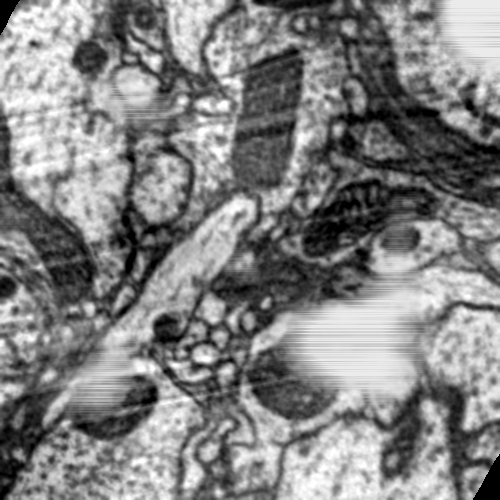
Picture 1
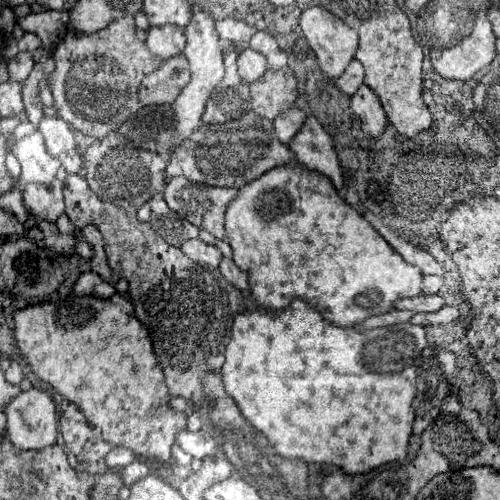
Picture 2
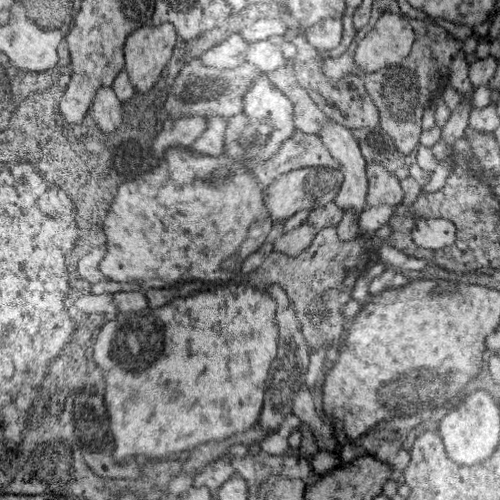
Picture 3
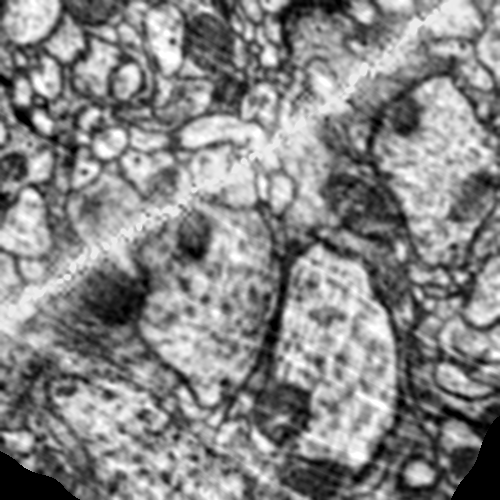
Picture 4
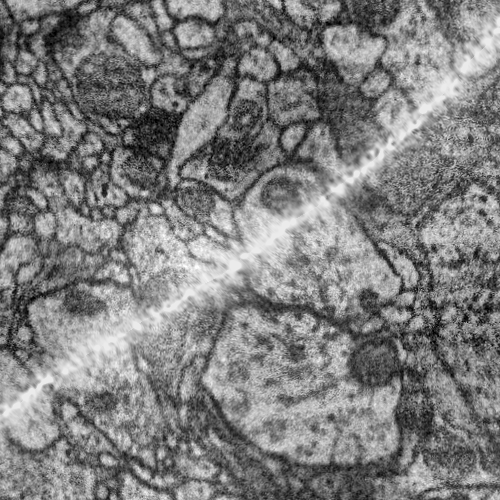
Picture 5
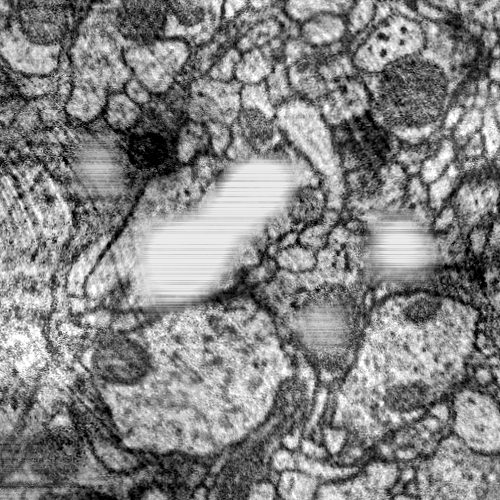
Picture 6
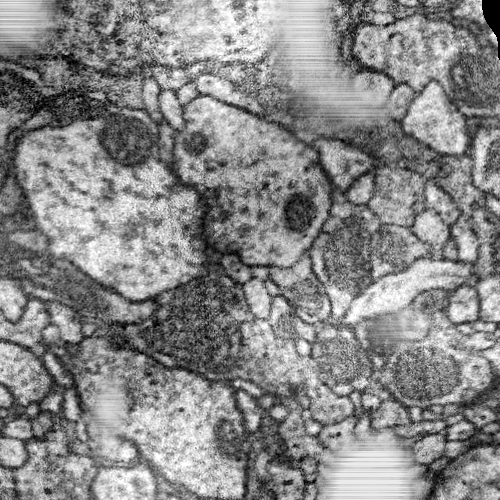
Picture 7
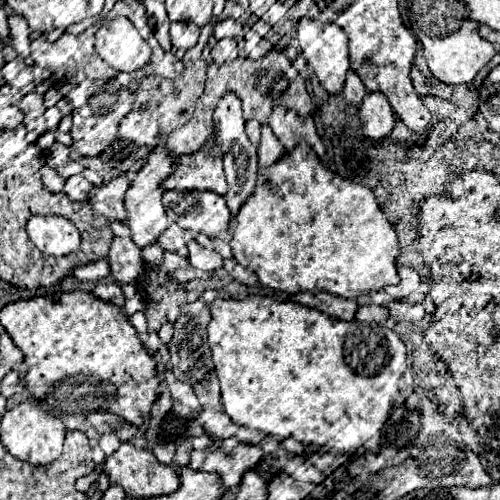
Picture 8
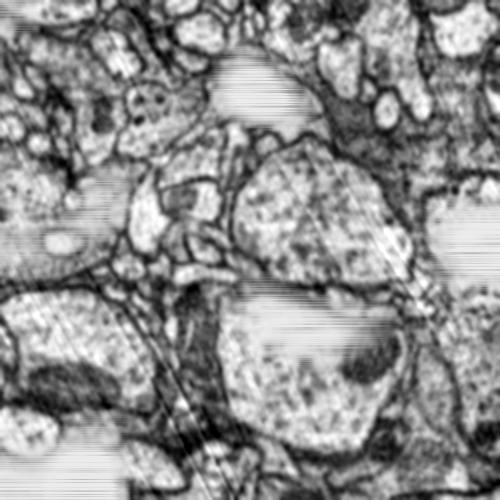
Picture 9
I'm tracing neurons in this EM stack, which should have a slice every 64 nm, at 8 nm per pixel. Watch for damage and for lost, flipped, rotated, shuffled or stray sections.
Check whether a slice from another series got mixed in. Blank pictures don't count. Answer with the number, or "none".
1

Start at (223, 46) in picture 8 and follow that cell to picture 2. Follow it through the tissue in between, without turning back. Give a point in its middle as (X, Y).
(250, 65)

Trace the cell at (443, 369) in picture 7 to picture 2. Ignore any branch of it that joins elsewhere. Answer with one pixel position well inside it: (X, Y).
(95, 82)

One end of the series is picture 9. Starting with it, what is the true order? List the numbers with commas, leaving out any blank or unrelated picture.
9, 8, 3, 4, 6, 5, 7, 2

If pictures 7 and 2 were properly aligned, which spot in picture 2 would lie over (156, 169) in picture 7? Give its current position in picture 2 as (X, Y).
(349, 337)

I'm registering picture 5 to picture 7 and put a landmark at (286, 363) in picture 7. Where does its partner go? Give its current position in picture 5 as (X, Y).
(145, 228)

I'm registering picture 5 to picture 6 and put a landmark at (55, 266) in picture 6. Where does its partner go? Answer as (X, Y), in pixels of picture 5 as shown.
(429, 267)

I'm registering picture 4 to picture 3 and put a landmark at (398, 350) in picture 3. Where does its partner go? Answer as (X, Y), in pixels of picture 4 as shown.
(438, 179)

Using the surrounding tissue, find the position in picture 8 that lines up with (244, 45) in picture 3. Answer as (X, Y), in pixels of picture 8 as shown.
(242, 40)

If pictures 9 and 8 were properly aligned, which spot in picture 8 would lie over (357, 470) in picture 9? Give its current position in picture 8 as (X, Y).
(371, 462)

